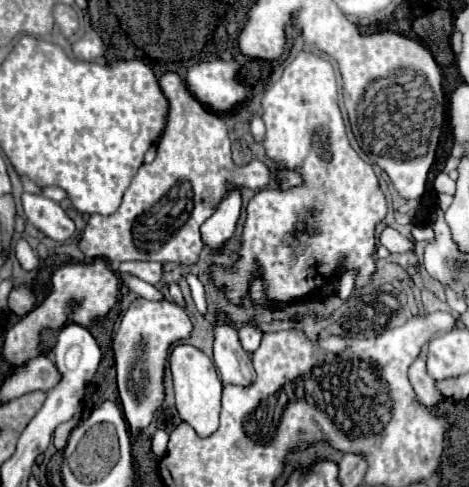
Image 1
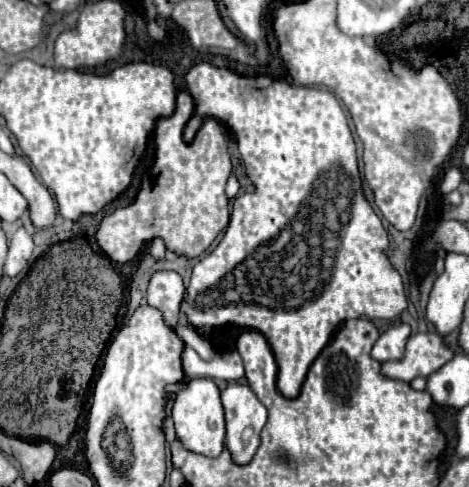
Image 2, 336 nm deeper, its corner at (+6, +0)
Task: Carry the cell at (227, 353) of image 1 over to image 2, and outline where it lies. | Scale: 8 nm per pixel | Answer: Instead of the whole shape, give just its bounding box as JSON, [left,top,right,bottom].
[221,382,267,466]

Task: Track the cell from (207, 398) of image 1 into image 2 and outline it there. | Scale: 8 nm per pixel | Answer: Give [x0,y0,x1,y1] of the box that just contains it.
[173,378,225,456]

